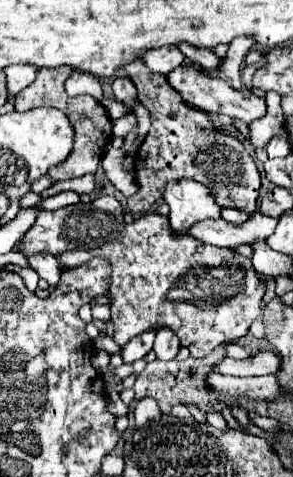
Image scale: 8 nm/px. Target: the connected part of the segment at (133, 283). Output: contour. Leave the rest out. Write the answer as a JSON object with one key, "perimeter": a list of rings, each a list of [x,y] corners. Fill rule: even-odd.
{"perimeter":[[[154,212],[136,218],[132,224],[126,224],[122,234],[102,248],[64,252],[60,256],[60,264],[74,268],[94,256],[104,256],[112,264],[112,286],[108,296],[112,298],[110,320],[114,324],[114,342],[118,346],[122,346],[132,336],[150,330],[152,324],[166,324],[176,332],[180,344],[186,346],[194,358],[204,358],[216,346],[246,336],[250,324],[260,316],[264,284],[258,280],[258,274],[248,258],[232,252],[230,248],[224,250],[210,244],[200,244],[198,240],[192,240],[192,236],[172,236],[168,220]]]}

